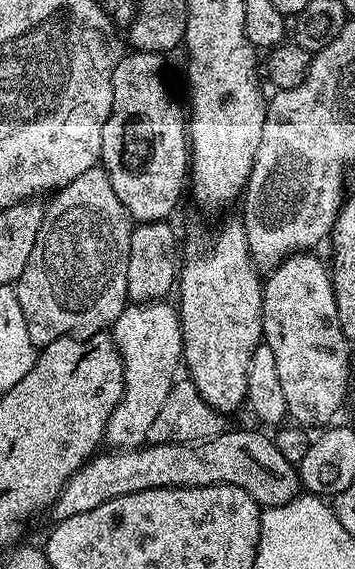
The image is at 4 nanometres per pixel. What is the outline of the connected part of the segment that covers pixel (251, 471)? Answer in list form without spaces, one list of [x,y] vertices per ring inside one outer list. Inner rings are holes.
[[[241,428],[238,432],[232,432],[232,430],[220,432],[215,438],[202,440],[195,445],[146,443],[140,448],[102,451],[89,459],[78,472],[71,474],[63,490],[59,490],[59,494],[51,505],[52,519],[66,520],[75,514],[87,514],[87,510],[95,510],[95,506],[111,498],[119,498],[123,494],[135,494],[156,488],[202,488],[216,484],[230,484],[239,490],[247,490],[247,494],[251,494],[251,498],[255,498],[255,502],[261,505],[262,509],[283,506],[299,495],[299,477],[296,467],[291,462],[287,462],[283,454],[279,454],[279,446],[275,446],[273,436],[269,434],[264,436],[261,432]]]

